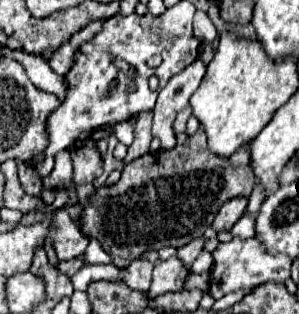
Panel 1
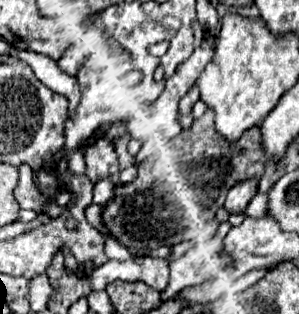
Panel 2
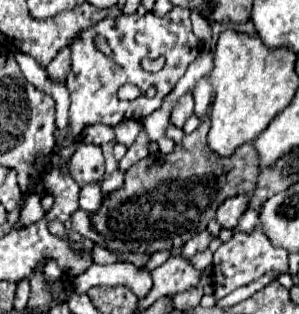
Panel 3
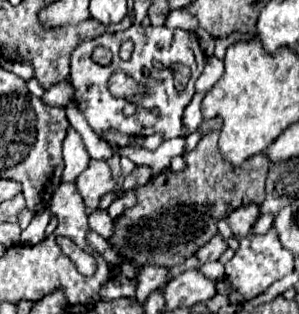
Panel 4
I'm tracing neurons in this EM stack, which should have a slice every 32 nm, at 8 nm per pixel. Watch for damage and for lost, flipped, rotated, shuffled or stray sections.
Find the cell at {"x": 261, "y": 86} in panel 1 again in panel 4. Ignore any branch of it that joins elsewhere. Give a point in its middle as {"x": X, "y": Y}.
{"x": 261, "y": 94}

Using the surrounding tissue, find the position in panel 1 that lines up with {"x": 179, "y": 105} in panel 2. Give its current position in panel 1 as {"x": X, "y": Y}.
{"x": 173, "y": 119}

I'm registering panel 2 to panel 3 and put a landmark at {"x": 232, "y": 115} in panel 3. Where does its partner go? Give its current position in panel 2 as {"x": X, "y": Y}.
{"x": 239, "y": 98}

